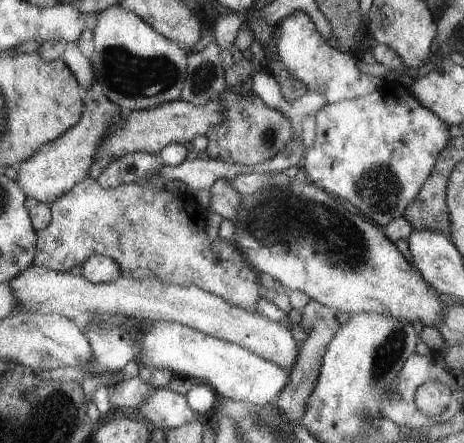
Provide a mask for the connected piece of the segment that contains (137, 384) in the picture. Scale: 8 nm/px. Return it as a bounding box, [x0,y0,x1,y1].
[107,377,156,413]

